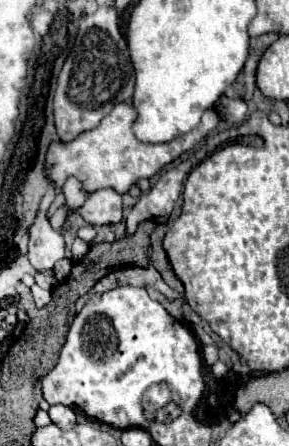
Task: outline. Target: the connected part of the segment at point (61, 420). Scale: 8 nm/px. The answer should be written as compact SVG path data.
M61 404L51 406L49 408L49 416L51 416L51 422L55 426L59 426L61 430L71 430L75 426L75 414L67 406L61 406Z

